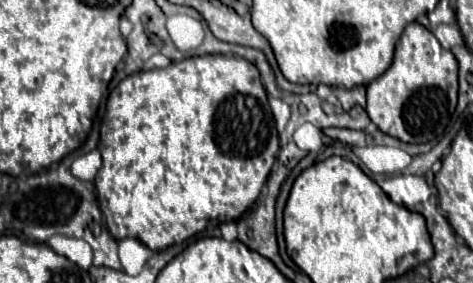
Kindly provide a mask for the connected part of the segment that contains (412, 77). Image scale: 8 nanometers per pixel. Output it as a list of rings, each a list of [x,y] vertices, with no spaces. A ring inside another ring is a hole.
[[[409,23],[399,37],[391,67],[369,83],[365,110],[387,135],[403,143],[425,143],[441,135],[457,107],[457,59],[421,23]]]

